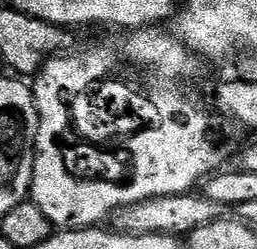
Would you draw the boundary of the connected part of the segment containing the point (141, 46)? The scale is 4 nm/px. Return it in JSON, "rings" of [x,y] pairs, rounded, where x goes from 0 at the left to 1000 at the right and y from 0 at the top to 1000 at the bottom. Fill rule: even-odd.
{"rings":[[[588,100],[564,116],[521,116],[502,129],[490,177],[475,189],[475,221],[525,269],[553,285],[568,313],[568,414],[506,414],[506,382],[475,365],[475,333],[459,317],[405,321],[455,277],[444,205],[428,189],[350,189],[319,241],[257,237],[222,253],[198,229],[148,281],[125,317],[125,361],[148,458],[148,530],[132,586],[132,707],[117,731],[113,795],[156,839],[171,839],[171,871],[210,896],[214,916],[265,928],[366,920],[432,876],[482,831],[510,831],[545,807],[576,807],[607,791],[658,783],[720,783],[743,763],[751,735],[782,739],[821,695],[844,691],[879,639],[879,590],[848,574],[848,542],[833,530],[833,478],[802,450],[786,414],[767,414],[724,369],[724,329],[770,285],[778,237],[743,205],[689,137],[661,141],[646,116]],[[323,285],[350,317],[257,317],[257,301],[304,301]],[[257,382],[307,382],[311,394],[276,422],[272,510],[257,510]],[[584,430],[599,450],[584,462],[584,494],[537,478],[502,494],[490,478],[428,478],[428,458],[475,462],[494,446],[506,462],[568,462]]]}

